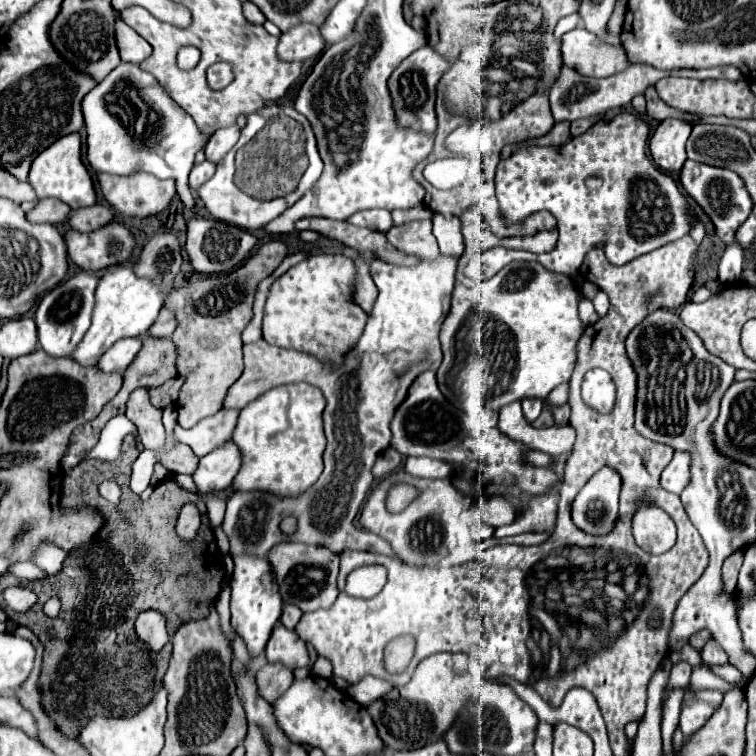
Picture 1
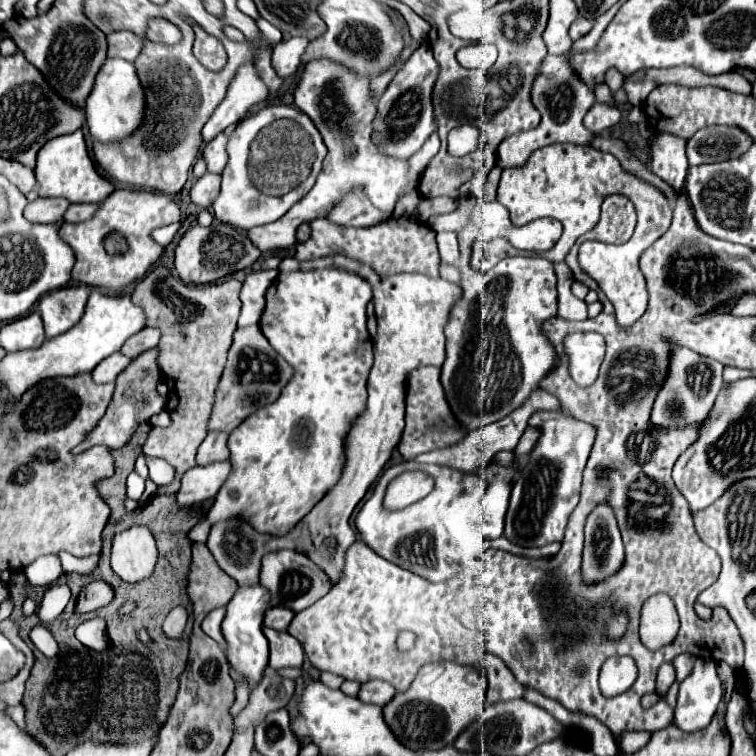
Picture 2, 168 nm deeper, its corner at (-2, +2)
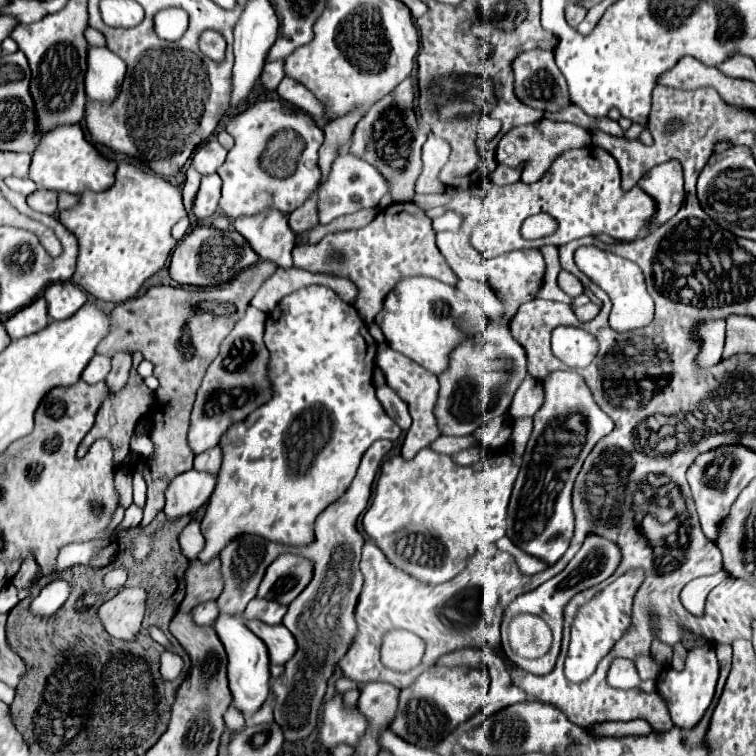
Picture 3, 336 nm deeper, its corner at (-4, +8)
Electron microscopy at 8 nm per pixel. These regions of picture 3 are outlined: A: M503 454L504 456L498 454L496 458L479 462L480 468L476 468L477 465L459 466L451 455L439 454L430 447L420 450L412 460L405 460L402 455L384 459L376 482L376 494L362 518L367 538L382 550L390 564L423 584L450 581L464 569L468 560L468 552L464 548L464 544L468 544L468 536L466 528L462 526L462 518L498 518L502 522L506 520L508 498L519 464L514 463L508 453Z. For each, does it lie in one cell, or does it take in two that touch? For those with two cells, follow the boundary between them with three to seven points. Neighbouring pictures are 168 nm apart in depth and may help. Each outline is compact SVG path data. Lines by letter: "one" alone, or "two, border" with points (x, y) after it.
A: one

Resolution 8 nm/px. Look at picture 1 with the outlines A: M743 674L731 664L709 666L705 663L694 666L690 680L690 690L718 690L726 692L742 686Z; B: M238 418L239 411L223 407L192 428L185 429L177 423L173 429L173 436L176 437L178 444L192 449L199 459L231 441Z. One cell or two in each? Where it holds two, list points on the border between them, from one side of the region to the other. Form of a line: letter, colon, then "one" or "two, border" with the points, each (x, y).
A: two, border (708, 667), (728, 683), (739, 686)
B: one

